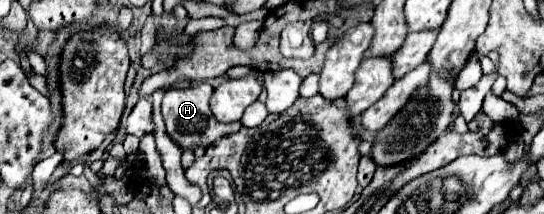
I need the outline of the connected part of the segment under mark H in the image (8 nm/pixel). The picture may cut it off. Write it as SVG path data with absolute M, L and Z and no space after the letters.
M197 83L191 85L187 89L169 89L163 97L163 105L161 105L161 113L163 113L163 121L167 127L167 135L185 151L193 151L195 147L207 147L211 143L215 143L219 137L227 137L235 131L239 131L243 125L241 123L229 123L223 125L219 123L211 109L209 109L209 99L211 99L213 87L209 83Z

